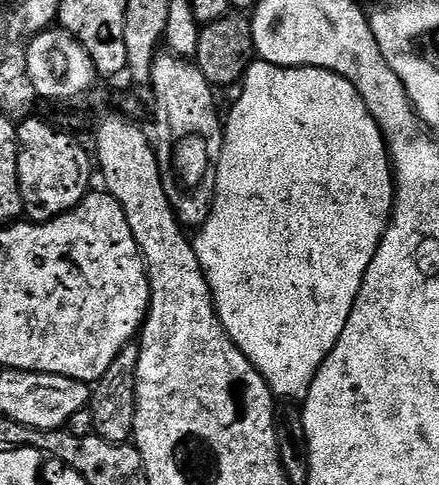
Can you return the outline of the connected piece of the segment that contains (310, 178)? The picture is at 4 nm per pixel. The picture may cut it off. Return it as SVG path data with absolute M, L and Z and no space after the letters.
M258 59L252 61L251 66L247 68L247 73L241 82L243 90L239 93L239 98L235 101L235 106L231 109L231 114L226 114L225 128L223 130L223 154L219 160L217 167L217 175L215 176L215 202L211 205L211 214L207 217L207 222L198 230L199 234L194 234L193 244L195 246L195 254L201 263L203 273L207 277L207 282L211 288L211 297L215 300L215 310L221 319L221 323L225 327L225 331L229 335L229 339L233 339L233 343L245 355L245 359L249 359L249 363L253 363L253 367L267 381L267 386L271 392L279 399L295 399L291 397L306 398L309 387L313 383L313 379L317 375L317 371L325 363L325 359L333 351L333 347L341 339L341 331L345 331L345 323L349 323L349 315L355 306L357 295L363 286L363 276L369 271L369 263L373 263L373 259L379 250L379 242L387 234L387 226L390 225L395 207L395 178L393 176L393 166L391 158L387 151L387 140L383 137L383 132L379 129L379 124L373 119L373 115L369 115L369 107L365 107L365 103L361 99L359 92L353 87L353 83L349 83L341 75L331 73L328 69L286 69L280 65L271 65L268 61L260 61Z

